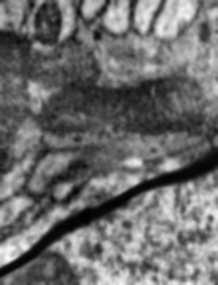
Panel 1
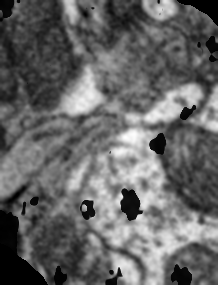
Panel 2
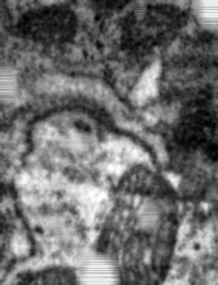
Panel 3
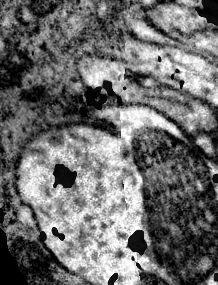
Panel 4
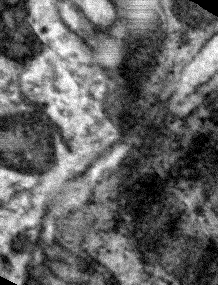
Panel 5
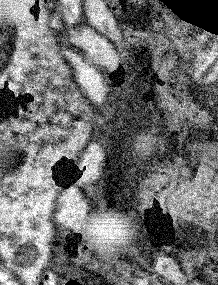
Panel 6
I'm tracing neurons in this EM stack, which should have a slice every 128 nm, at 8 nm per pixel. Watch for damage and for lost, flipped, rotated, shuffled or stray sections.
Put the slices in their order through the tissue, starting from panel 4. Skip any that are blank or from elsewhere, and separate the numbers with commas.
4, 3, 2, 5, 6, 1

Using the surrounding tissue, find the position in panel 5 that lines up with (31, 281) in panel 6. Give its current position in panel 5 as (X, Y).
(30, 267)

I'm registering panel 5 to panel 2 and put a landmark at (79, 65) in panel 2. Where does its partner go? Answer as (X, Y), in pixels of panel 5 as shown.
(160, 226)

